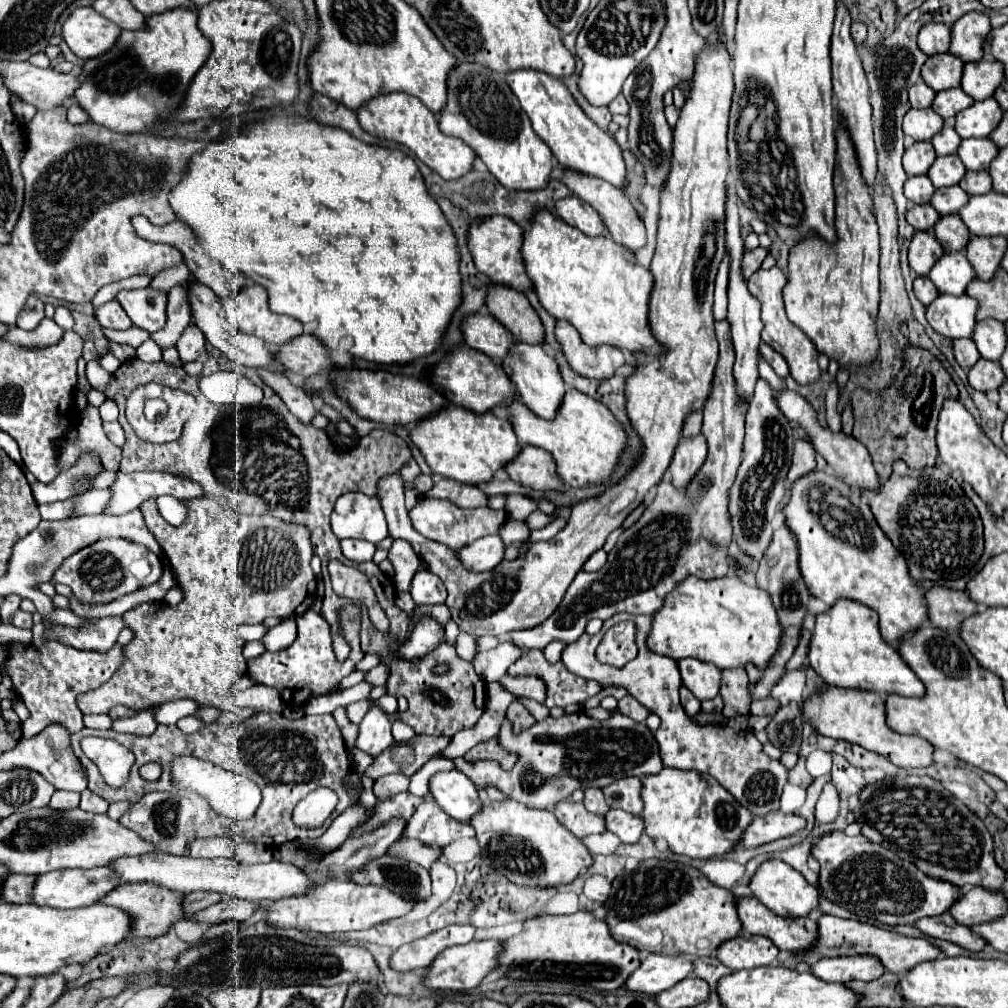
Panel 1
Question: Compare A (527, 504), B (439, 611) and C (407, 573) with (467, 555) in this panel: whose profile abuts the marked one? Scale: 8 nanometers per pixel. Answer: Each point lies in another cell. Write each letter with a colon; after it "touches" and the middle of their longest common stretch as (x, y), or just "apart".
A: apart
B: apart
C: apart

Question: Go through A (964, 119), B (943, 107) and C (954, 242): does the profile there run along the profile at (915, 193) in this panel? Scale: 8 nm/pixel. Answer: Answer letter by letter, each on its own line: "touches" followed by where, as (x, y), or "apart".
A: apart
B: apart
C: apart

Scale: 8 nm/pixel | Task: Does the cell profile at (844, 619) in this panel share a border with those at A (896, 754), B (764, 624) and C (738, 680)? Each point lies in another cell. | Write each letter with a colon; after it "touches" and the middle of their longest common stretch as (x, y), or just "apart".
A: touches (857, 689)
B: apart
C: apart

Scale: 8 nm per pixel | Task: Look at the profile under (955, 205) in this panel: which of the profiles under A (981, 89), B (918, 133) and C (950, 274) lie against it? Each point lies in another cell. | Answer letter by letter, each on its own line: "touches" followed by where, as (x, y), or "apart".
A: apart
B: apart
C: apart

